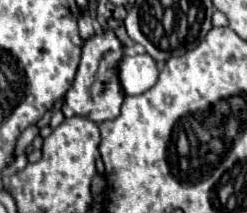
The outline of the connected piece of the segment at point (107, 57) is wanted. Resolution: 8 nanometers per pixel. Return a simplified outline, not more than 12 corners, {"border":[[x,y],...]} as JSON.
{"border":[[105,31],[83,43],[65,93],[65,117],[103,123],[119,115],[119,39]]}

